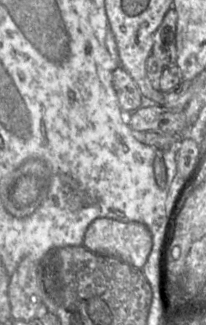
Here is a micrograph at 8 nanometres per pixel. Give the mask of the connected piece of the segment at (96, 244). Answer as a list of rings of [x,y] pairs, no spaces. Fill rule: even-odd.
[[[98,218],[88,226],[82,246],[95,253],[116,257],[130,266],[141,270],[152,250],[153,240],[151,232],[144,224]]]

